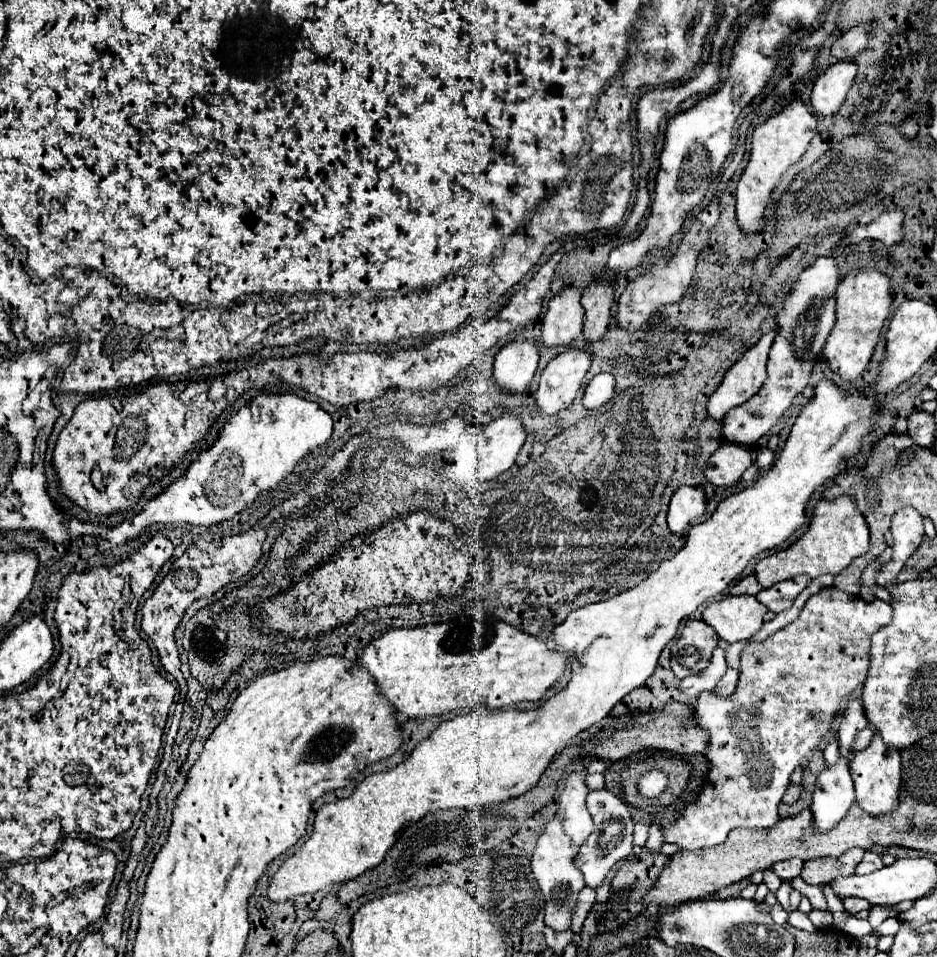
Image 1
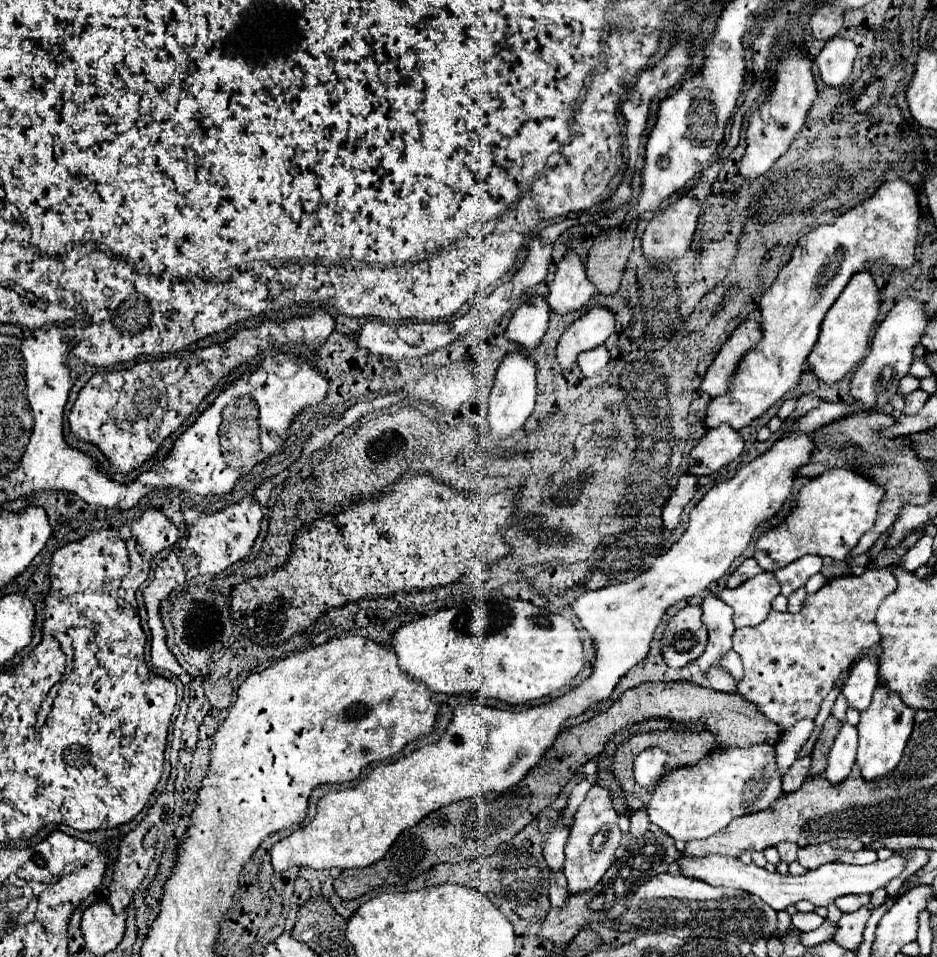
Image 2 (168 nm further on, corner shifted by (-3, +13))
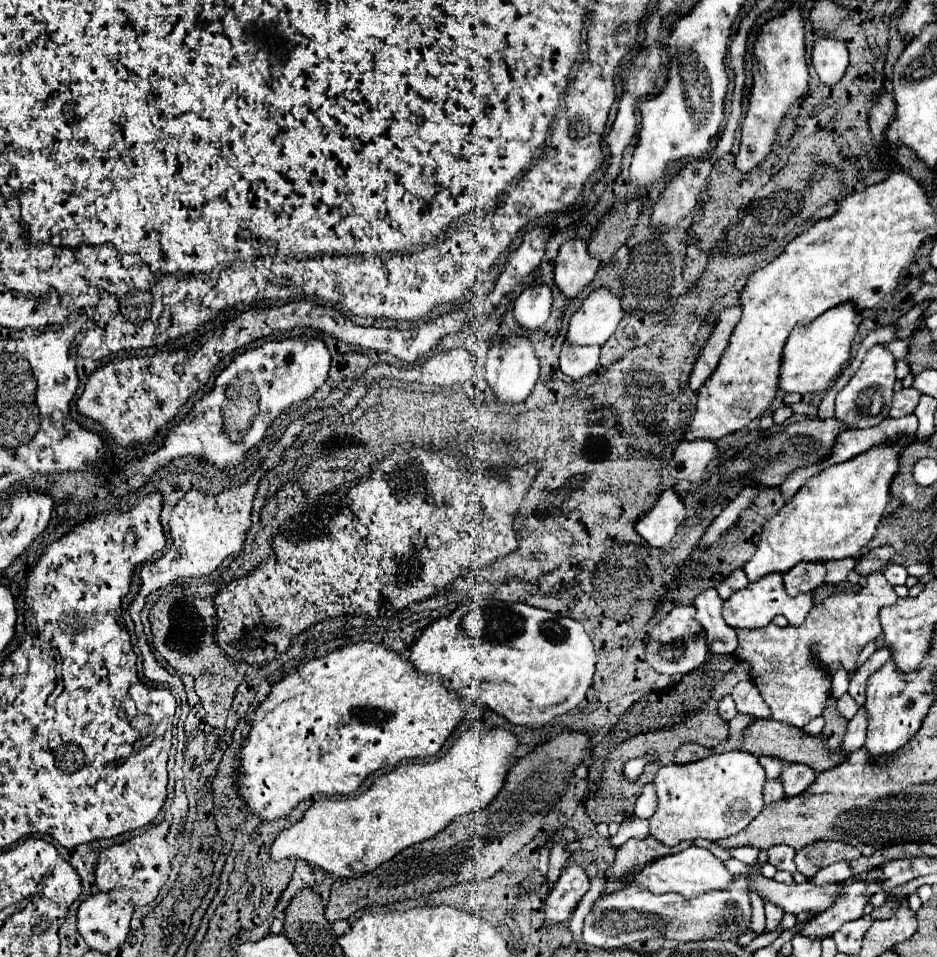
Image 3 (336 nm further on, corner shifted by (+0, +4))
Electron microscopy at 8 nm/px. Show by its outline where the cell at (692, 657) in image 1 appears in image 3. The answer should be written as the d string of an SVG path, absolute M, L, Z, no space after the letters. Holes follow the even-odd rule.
M679 605L669 611L653 629L647 643L647 663L663 675L685 675L705 661L705 633L695 621L693 605Z

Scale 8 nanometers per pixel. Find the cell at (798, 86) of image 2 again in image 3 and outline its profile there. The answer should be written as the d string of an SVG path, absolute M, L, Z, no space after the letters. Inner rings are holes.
M789 9L781 17L767 21L757 37L753 63L753 91L749 97L749 111L741 125L741 147L735 157L735 167L743 173L757 169L773 149L777 129L785 121L787 111L797 99L807 95L809 67L805 61L805 27L799 9Z

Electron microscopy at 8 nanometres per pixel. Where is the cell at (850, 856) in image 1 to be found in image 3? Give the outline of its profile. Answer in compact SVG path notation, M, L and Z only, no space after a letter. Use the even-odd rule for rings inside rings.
M819 841L813 843L805 849L801 849L795 855L795 865L797 871L803 873L807 879L811 879L819 869L837 863L837 861L853 861L861 857L861 853L857 849L853 849L851 845L839 843L839 841Z

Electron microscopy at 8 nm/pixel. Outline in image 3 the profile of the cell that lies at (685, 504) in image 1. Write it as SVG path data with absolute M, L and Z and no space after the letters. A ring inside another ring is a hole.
M665 489L657 505L637 521L635 529L649 545L667 547L683 519L685 519L683 499L673 489Z

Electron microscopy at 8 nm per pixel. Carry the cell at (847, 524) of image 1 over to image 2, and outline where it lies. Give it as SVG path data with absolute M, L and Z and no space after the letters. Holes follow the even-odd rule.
M832 468L810 478L800 488L788 516L778 526L764 530L756 540L756 562L762 570L774 572L806 554L846 560L848 552L872 528L882 496L884 488L880 484L846 468Z

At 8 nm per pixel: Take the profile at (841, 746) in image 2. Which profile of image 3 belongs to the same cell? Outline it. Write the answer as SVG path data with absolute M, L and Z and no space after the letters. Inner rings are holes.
M861 707L859 713L847 725L843 743L839 747L839 751L843 755L851 755L851 753L855 753L857 749L863 747L863 743L865 743L865 727L867 727L867 717L865 717L865 709Z

